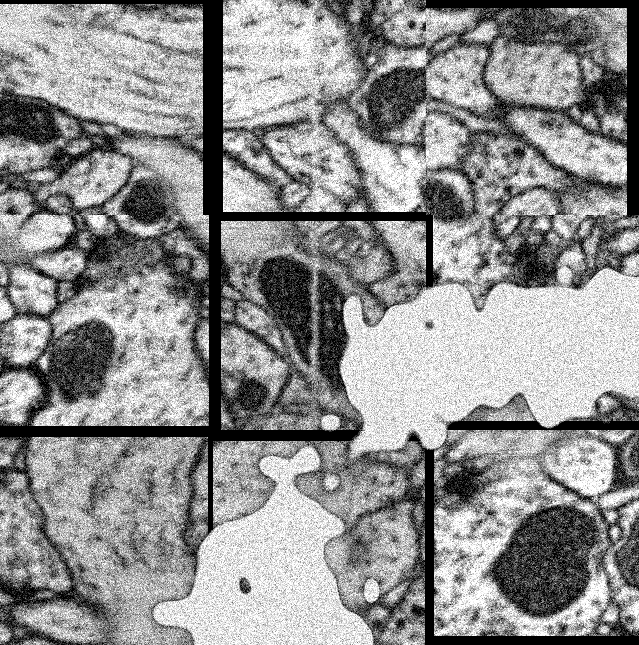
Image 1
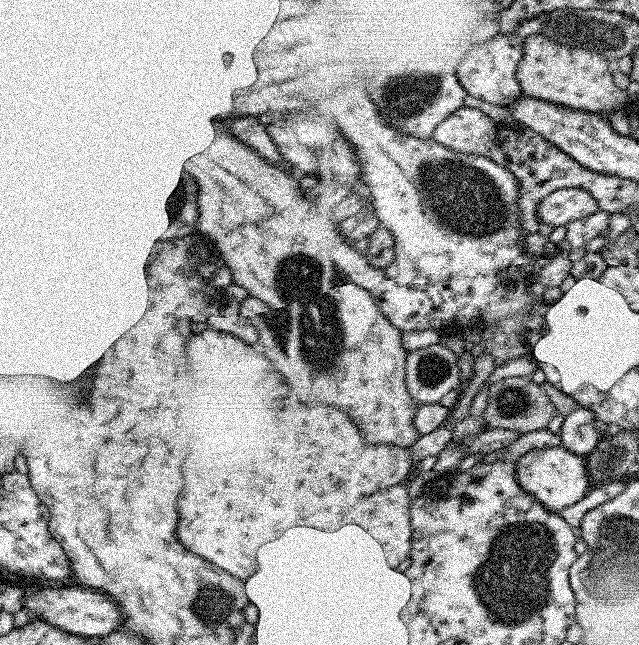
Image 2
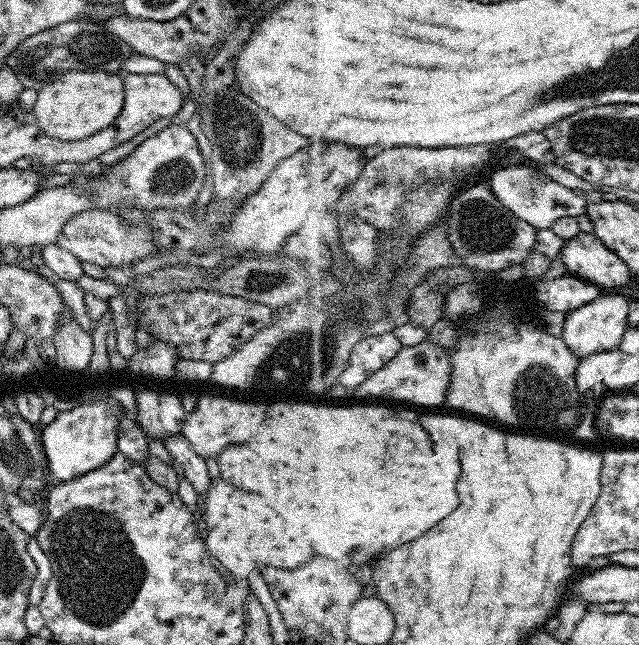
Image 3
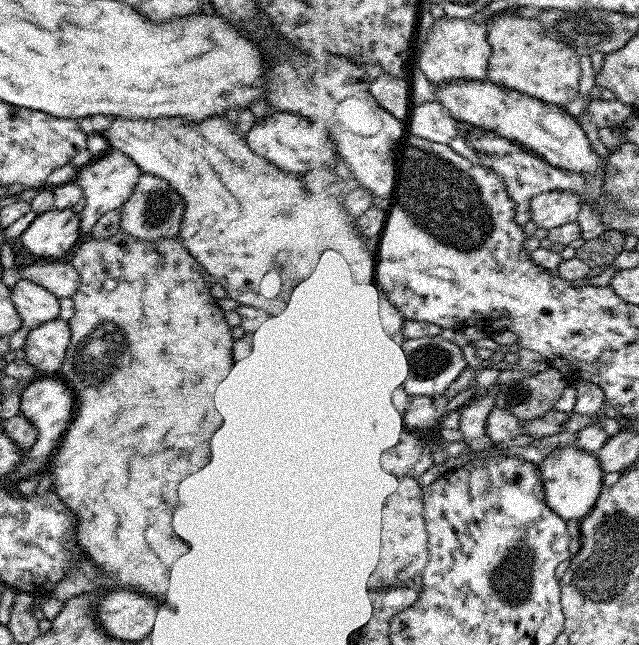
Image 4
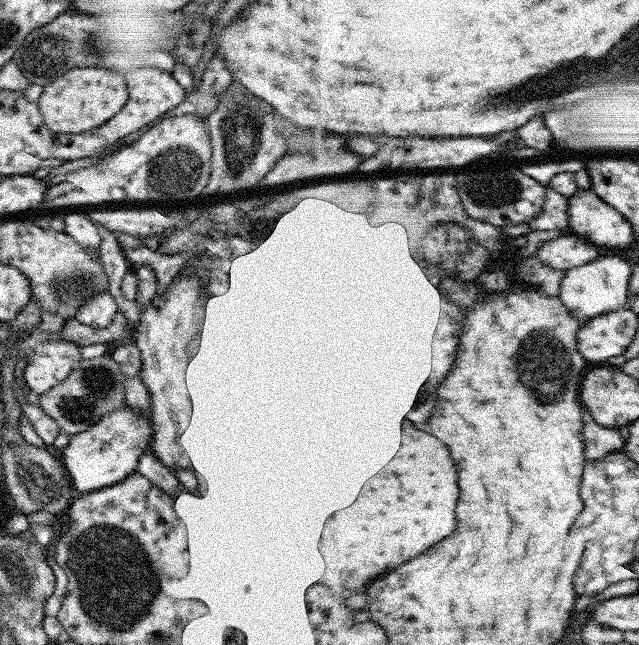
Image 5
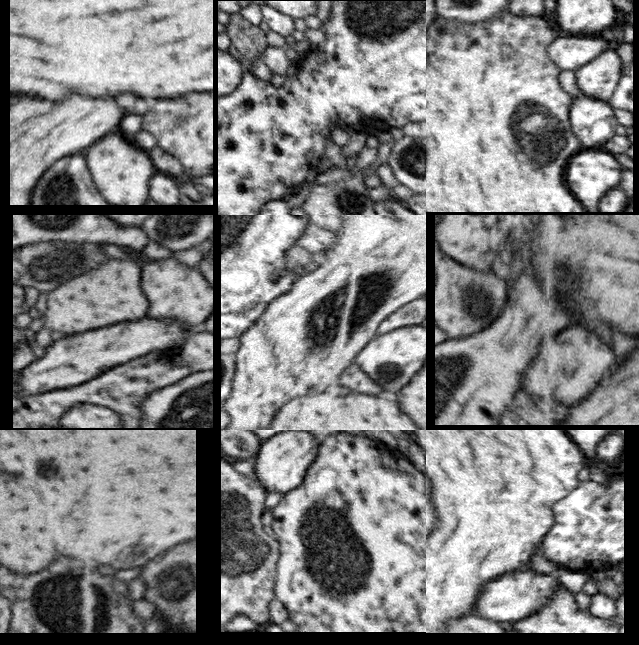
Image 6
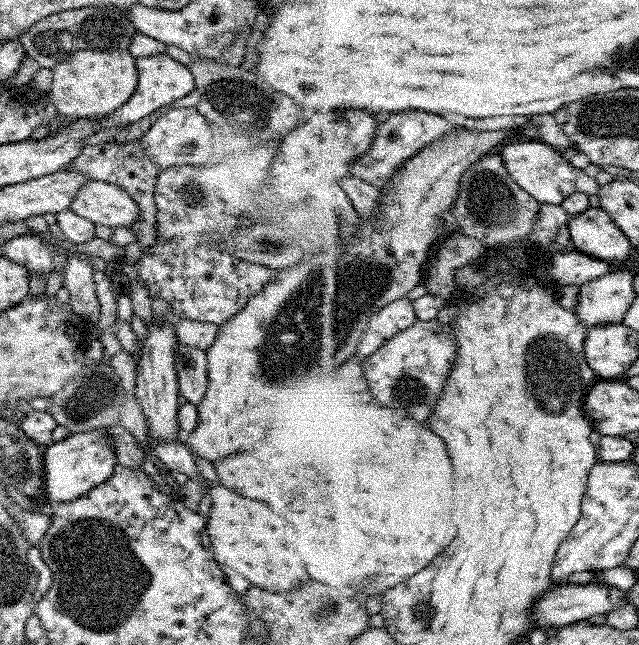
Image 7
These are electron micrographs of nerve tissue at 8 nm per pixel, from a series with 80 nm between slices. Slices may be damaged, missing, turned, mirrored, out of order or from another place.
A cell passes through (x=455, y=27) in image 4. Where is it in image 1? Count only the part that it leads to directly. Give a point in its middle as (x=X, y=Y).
(x=456, y=75)

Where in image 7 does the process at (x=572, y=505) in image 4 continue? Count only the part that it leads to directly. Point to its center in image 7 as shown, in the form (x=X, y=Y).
(x=71, y=468)

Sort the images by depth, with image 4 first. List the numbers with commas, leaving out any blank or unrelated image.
4, 6, 2, 1, 7, 3, 5

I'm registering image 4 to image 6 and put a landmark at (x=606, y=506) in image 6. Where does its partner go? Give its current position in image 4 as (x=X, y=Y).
(x=21, y=514)

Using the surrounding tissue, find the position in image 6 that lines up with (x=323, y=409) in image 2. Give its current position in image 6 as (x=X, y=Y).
(x=306, y=401)

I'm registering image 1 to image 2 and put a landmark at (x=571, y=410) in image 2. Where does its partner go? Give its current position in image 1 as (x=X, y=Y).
(x=604, y=405)

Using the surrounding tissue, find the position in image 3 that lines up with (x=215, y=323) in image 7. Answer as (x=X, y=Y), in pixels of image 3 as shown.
(x=208, y=362)

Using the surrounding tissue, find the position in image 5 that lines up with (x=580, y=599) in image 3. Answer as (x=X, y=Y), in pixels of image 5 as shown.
(x=577, y=626)

